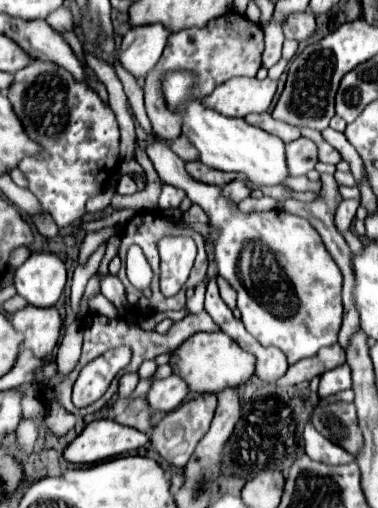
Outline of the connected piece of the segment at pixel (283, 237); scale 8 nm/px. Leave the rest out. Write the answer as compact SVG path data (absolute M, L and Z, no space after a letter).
M146 142L146 154L160 180L182 188L194 204L204 208L210 222L218 228L214 246L218 274L238 292L242 322L260 344L280 348L288 364L294 364L338 342L342 326L342 276L320 234L308 220L284 210L242 214L220 194L218 186L192 180L184 170L184 160L166 144Z

